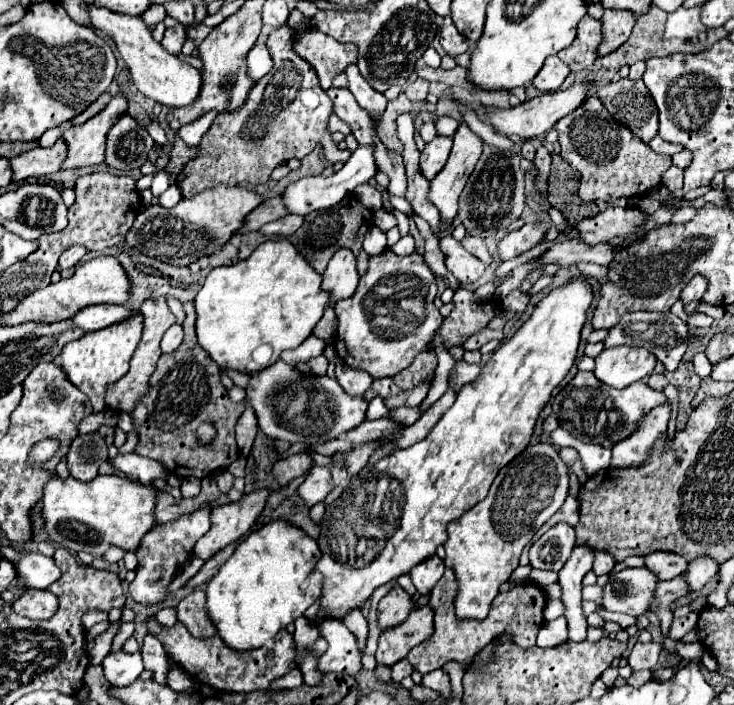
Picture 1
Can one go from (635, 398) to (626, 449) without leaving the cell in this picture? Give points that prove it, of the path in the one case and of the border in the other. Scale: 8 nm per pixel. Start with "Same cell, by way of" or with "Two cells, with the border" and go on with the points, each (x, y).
Two cells, with the border (615, 443), (630, 436), (634, 432), (639, 420), (647, 412), (650, 412), (653, 408), (660, 407), (661, 404), (666, 402)

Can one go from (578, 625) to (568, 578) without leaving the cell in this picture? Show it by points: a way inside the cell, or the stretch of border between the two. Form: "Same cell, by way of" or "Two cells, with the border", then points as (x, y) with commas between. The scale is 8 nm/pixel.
Same cell, by way of (572, 602)

